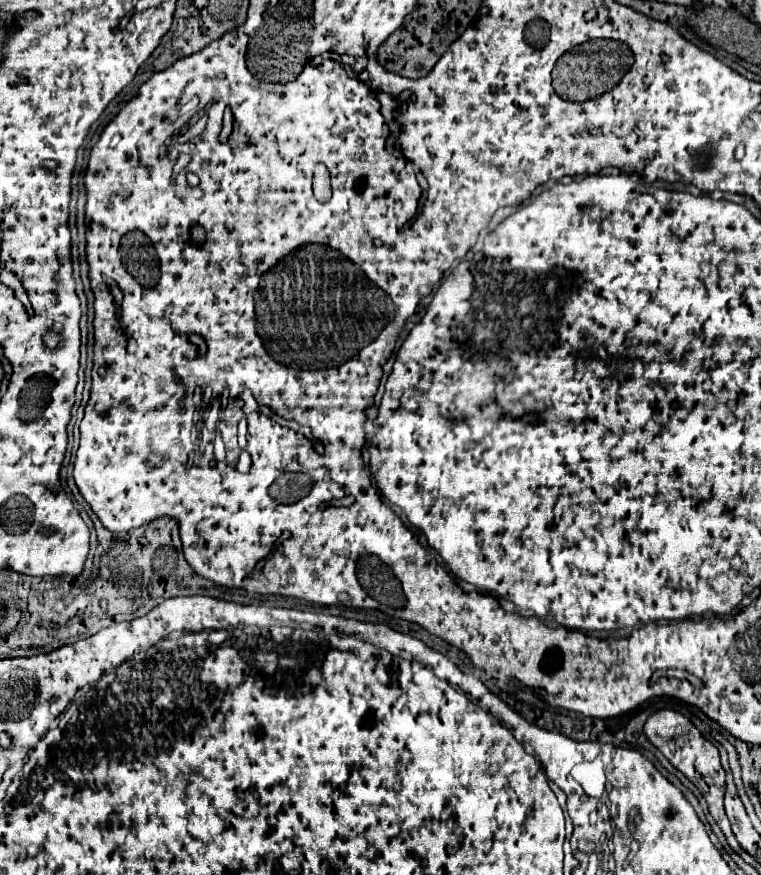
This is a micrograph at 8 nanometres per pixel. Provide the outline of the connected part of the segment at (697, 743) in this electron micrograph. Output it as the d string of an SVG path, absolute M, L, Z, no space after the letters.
M661 709L657 713L653 713L647 723L645 723L645 735L647 739L671 761L673 767L677 767L695 787L699 787L699 791L703 793L703 797L707 799L707 805L709 805L709 813L711 817L719 823L721 831L725 833L727 837L727 843L731 845L731 849L735 849L737 839L735 835L731 833L731 827L729 827L729 819L725 815L725 809L723 809L723 795L725 795L725 771L721 767L721 761L719 761L719 751L713 743L709 743L701 733L699 729L679 711L671 711L671 709Z

